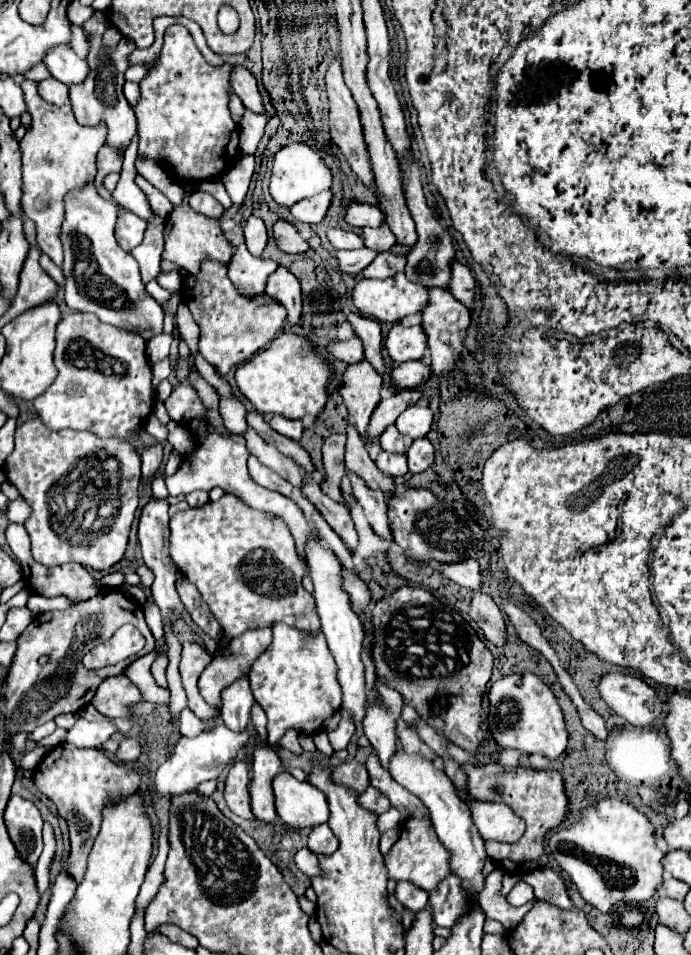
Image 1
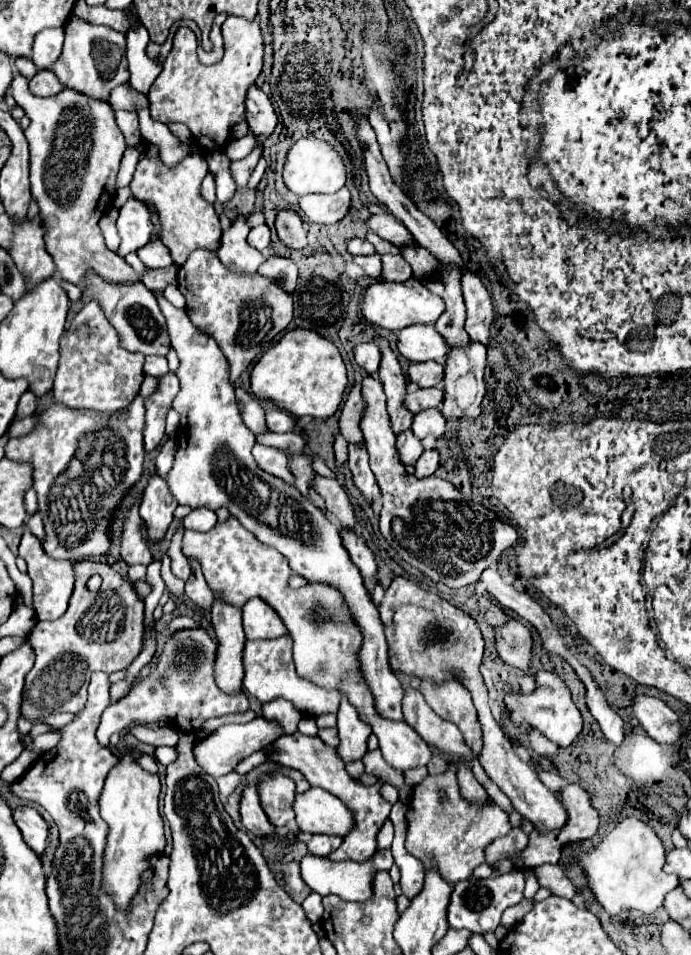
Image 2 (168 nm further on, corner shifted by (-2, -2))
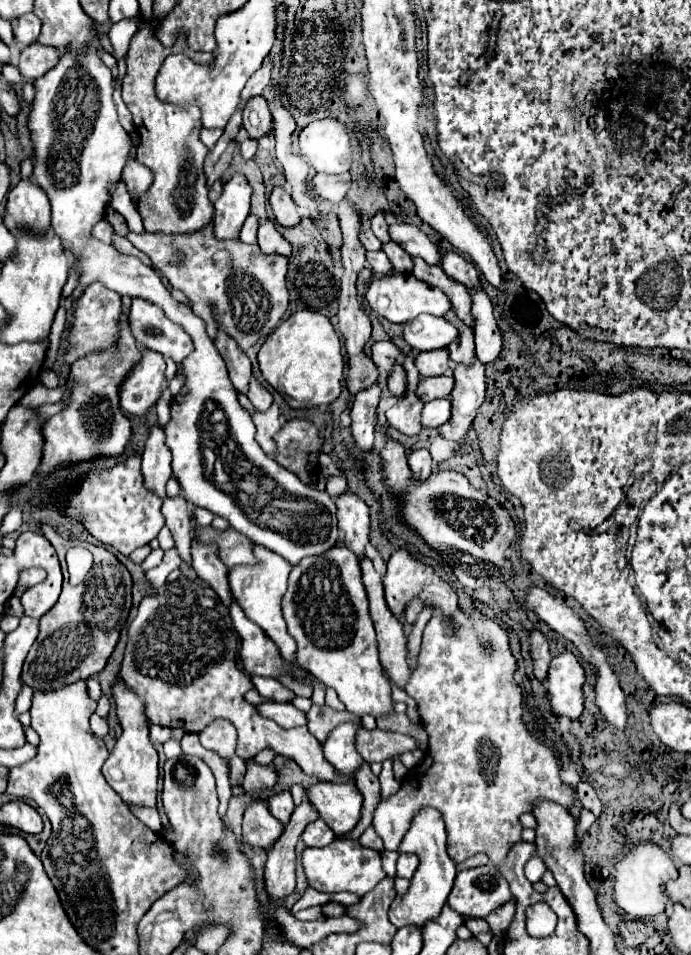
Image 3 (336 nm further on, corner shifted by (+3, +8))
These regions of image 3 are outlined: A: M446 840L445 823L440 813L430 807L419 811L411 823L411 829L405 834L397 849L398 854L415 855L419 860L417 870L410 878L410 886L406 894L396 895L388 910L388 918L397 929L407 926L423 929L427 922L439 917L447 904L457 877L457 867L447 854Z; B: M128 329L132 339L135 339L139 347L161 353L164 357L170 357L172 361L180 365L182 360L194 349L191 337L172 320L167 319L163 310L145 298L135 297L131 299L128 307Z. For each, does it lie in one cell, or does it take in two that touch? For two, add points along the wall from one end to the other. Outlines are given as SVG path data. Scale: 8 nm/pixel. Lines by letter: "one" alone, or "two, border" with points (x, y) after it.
A: one
B: one

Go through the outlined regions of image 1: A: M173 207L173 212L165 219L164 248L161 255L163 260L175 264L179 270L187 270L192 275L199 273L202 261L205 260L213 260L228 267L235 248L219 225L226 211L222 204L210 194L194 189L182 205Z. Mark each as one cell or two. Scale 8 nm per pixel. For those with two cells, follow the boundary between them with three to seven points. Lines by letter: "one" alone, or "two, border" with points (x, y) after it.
A: two, border (187, 199), (187, 203), (198, 213), (215, 218), (218, 221)

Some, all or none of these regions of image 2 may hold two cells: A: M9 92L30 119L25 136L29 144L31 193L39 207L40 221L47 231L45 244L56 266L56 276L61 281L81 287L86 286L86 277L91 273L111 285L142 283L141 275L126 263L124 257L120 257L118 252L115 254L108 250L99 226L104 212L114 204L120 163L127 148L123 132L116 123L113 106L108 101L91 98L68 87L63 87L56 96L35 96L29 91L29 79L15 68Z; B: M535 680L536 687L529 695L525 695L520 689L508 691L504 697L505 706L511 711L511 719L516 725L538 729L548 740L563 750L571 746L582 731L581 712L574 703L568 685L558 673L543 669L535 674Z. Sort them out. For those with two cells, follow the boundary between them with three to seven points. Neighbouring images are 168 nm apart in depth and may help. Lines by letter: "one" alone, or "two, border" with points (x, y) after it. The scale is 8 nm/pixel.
A: one
B: one

